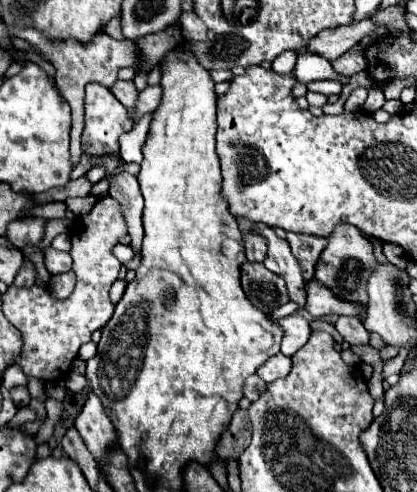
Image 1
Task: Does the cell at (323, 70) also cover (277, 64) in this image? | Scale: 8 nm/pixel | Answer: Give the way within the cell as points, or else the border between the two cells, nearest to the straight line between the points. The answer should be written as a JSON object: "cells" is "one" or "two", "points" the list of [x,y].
{"cells":"two","points":[[292,72],[292,69],[294,69],[294,67],[296,66],[296,61],[298,61],[298,54]]}

